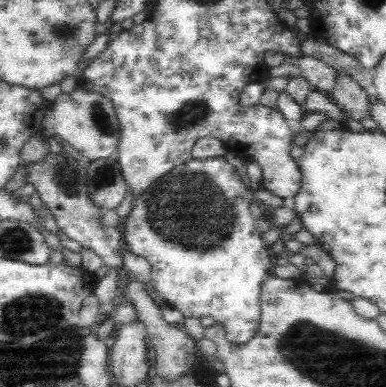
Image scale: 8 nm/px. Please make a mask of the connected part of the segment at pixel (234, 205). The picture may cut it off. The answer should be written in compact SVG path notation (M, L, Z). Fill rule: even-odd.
M225 155L215 156L215 158L208 158L207 160L191 159L185 164L173 168L169 174L157 180L147 192L144 192L134 202L134 206L128 214L126 221L120 226L123 233L125 250L147 260L147 263L150 265L150 283L155 287L158 295L164 298L167 306L177 309L183 317L201 319L209 316L213 318L215 325L219 325L224 329L226 340L231 341L233 344L243 344L256 334L260 320L259 296L261 284L269 277L268 270L272 267L272 256L269 253L269 246L261 241L261 231L258 229L258 222L250 211L254 196L255 192L243 184L237 169L225 159Z

